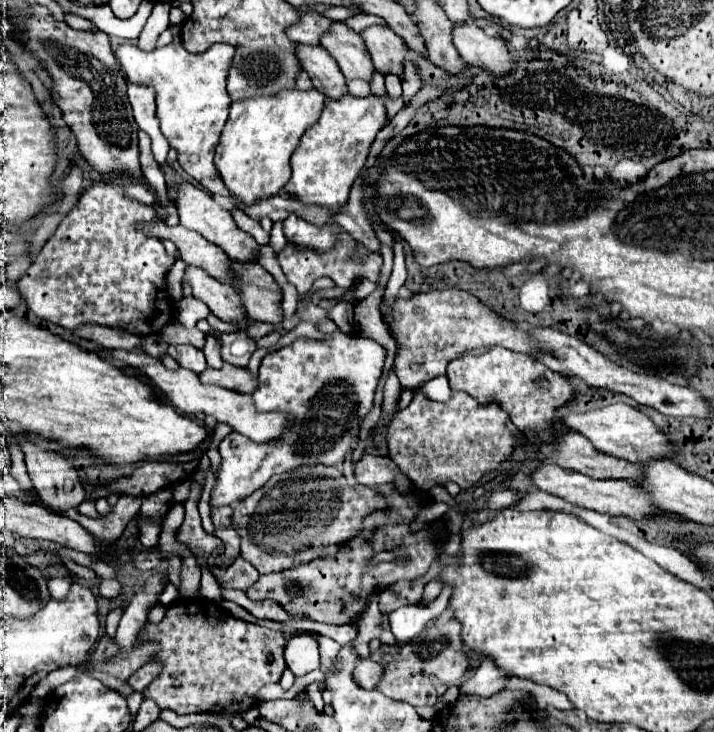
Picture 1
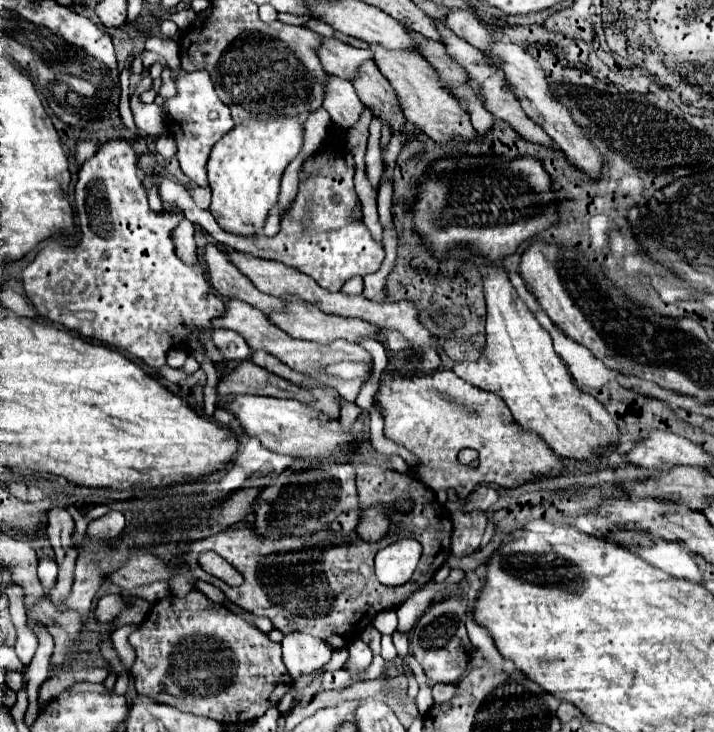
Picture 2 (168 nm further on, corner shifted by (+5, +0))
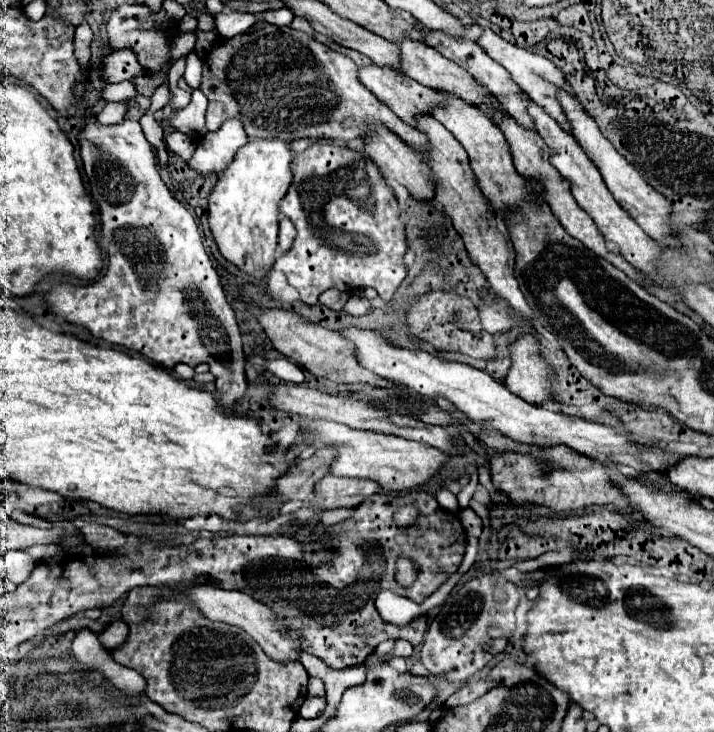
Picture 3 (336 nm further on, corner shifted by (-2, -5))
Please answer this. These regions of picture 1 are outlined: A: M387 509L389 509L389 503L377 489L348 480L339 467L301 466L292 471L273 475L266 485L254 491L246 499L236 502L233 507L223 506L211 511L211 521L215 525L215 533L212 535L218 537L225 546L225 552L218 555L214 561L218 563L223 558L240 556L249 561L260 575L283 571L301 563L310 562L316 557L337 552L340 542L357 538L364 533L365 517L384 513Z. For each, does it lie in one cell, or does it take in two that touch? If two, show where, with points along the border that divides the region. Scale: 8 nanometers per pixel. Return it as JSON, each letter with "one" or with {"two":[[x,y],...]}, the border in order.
{"A":{"two":[[233,507],[231,526],[239,536],[240,555]]}}

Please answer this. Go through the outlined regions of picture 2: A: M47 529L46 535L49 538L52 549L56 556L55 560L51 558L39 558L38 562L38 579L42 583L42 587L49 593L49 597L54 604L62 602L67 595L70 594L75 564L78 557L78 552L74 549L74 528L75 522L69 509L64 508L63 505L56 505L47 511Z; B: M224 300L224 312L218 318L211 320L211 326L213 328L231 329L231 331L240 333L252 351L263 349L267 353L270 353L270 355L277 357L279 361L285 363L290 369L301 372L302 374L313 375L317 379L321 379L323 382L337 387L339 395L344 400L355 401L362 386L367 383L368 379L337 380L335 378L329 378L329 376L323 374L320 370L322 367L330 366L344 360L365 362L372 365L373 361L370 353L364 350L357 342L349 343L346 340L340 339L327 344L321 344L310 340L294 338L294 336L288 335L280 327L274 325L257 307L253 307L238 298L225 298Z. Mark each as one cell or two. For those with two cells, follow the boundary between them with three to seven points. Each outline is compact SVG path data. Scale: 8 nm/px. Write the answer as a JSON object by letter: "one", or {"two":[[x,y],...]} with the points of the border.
{"A":{"two":[[55,560],[57,566],[56,582],[48,591]]},"B":"one"}

